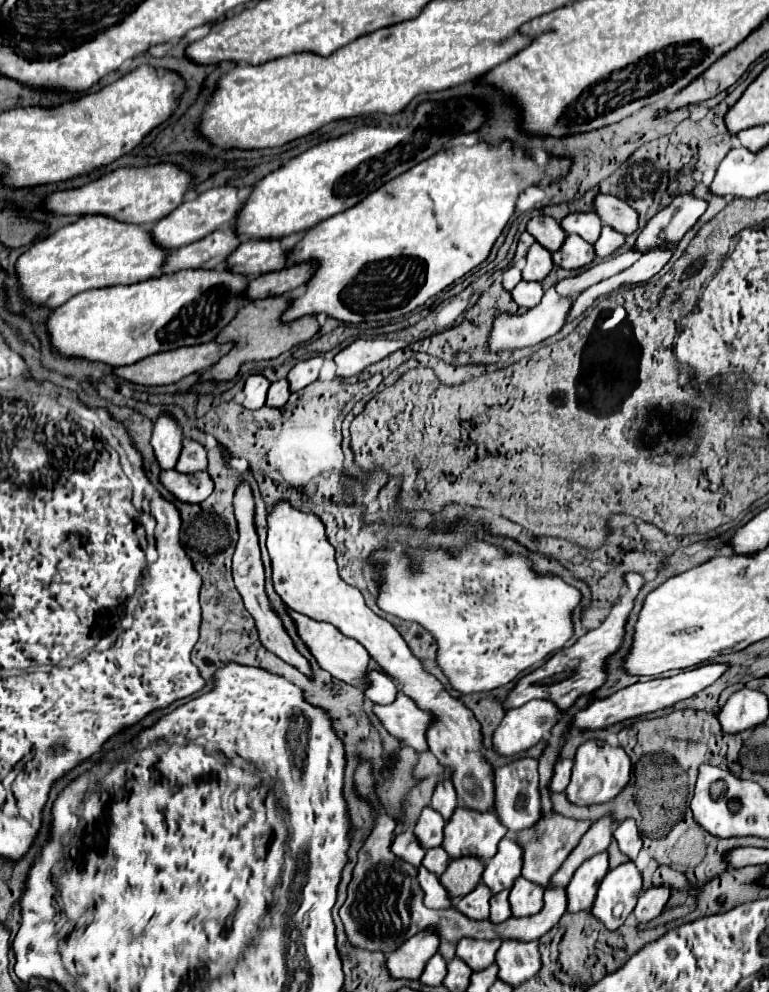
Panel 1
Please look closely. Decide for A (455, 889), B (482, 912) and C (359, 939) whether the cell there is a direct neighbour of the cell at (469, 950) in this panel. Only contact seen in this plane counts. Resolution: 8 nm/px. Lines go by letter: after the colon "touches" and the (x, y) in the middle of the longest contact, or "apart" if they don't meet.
A: apart
B: apart
C: touches (478, 940)

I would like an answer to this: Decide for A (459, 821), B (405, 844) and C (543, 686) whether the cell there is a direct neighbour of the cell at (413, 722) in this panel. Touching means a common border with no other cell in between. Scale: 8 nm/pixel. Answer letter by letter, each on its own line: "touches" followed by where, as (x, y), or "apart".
A: apart
B: apart
C: apart

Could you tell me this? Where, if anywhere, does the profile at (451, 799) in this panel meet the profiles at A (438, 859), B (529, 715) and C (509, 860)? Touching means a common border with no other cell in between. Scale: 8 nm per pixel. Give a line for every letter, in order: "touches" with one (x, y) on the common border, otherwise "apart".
A: apart
B: apart
C: apart

